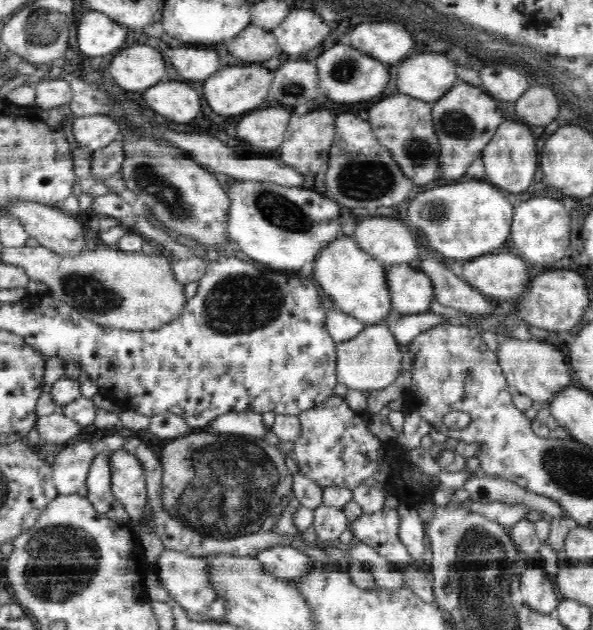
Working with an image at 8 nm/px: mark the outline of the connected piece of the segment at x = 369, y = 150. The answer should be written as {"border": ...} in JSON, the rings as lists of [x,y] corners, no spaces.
{"border":[[[342,113],[335,121],[335,138],[332,142],[326,173],[326,193],[324,195],[340,204],[342,209],[368,209],[390,207],[398,203],[406,203],[410,191],[414,189],[412,182],[393,162],[388,149],[374,135],[368,119],[360,119],[352,113]]]}

